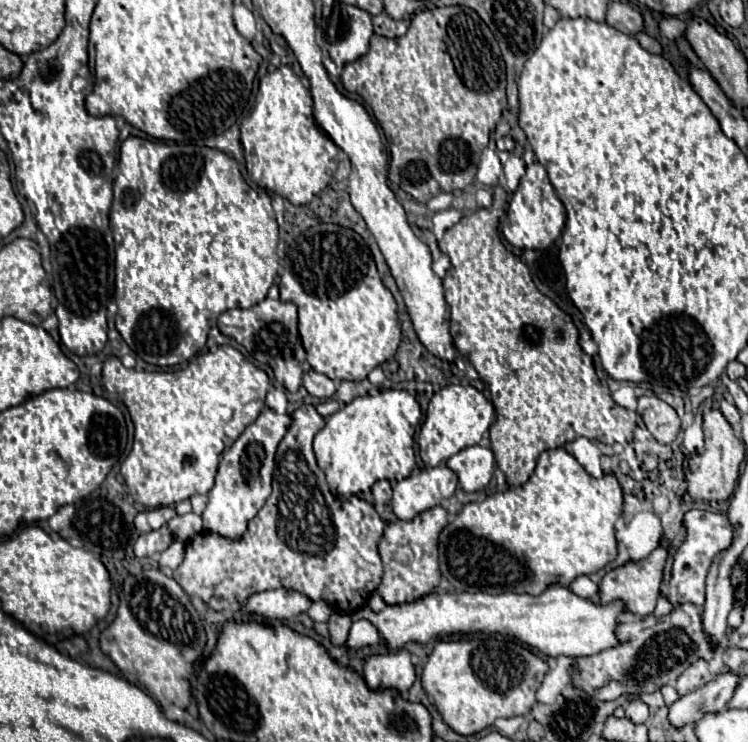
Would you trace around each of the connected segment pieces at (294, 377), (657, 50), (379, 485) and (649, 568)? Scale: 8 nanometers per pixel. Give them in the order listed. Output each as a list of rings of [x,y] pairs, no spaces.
[[[266,298],[252,308],[234,308],[226,310],[218,318],[218,330],[238,344],[242,344],[258,362],[268,364],[274,370],[276,380],[280,380],[286,390],[298,392],[302,384],[302,362],[304,362],[304,348],[298,334],[298,312],[294,304],[280,302]]]
[[[639,32],[633,36],[647,51],[654,54],[662,54],[663,49],[658,41],[648,36],[645,32]]]
[[[388,480],[376,482],[371,491],[376,503],[388,504],[392,498],[392,486]]]
[[[660,546],[660,550],[654,550],[644,560],[638,560],[638,562],[630,560],[624,566],[610,570],[600,582],[600,602],[612,602],[614,598],[622,598],[630,612],[652,614],[656,600],[660,596],[660,582],[662,582],[662,570],[666,564],[666,556],[668,556],[668,548]]]

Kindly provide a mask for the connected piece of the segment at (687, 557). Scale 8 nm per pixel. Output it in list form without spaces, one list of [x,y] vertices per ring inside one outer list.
[[[690,510],[684,516],[684,524],[688,528],[688,536],[686,536],[686,542],[678,548],[678,552],[674,556],[668,600],[674,606],[680,604],[680,602],[694,602],[696,606],[702,606],[704,604],[706,572],[710,568],[710,562],[712,562],[714,554],[718,554],[720,550],[730,546],[732,526],[726,520],[726,514],[712,514],[712,512],[700,512],[700,510]]]

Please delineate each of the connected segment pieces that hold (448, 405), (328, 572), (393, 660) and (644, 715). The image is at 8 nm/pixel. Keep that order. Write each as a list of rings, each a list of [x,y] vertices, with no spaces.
[[[458,384],[458,386],[442,388],[432,396],[426,412],[426,420],[420,428],[418,446],[420,446],[422,462],[426,466],[438,466],[456,452],[460,452],[462,448],[480,444],[484,432],[488,432],[492,422],[494,422],[494,406],[474,386]]]
[[[304,404],[290,416],[292,426],[276,452],[272,494],[260,512],[248,522],[244,536],[230,540],[216,532],[204,530],[186,544],[186,558],[174,570],[174,580],[186,590],[186,594],[202,598],[214,610],[230,612],[236,610],[236,604],[242,606],[252,594],[274,588],[292,588],[304,592],[310,600],[326,600],[332,608],[352,614],[368,602],[370,594],[382,580],[382,562],[376,546],[386,522],[366,500],[358,496],[340,498],[330,492],[330,486],[324,478],[324,472],[318,468],[312,450],[312,438],[324,426],[324,418],[316,412],[316,408],[312,404]]]
[[[406,648],[386,654],[372,654],[366,658],[364,678],[372,690],[382,690],[386,686],[396,688],[400,694],[406,694],[416,680],[416,670]]]
[[[634,698],[626,704],[626,718],[630,718],[632,722],[638,722],[638,724],[648,722],[648,716],[650,716],[648,706],[640,698]]]

